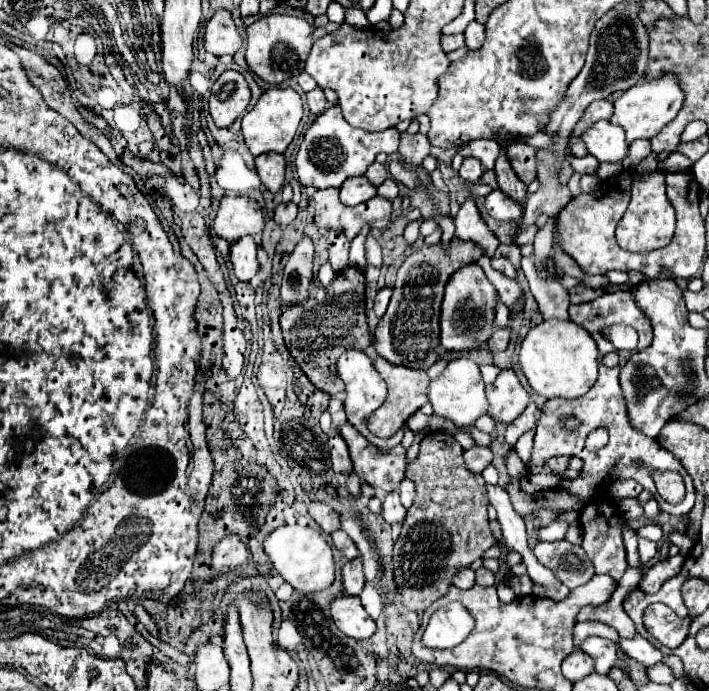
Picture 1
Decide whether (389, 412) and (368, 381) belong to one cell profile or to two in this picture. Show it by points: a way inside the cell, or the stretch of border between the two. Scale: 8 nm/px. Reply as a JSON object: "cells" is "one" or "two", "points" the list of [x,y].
{"cells":"two","points":[[373,363],[382,381],[386,382],[388,394],[384,404],[369,417]]}

